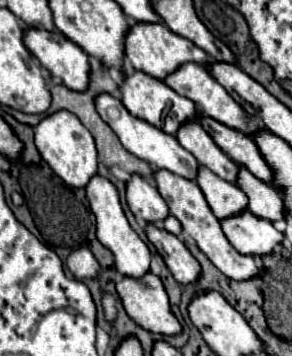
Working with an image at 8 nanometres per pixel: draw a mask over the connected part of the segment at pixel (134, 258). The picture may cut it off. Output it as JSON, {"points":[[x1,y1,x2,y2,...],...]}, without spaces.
{"points":[[94,175,86,187,86,197,90,201,90,209,92,213,96,215,96,237,98,241,112,251,114,255,114,261,116,261,116,269,118,273,126,275,126,277,132,277,132,279,140,279,144,277,148,271,150,271,150,261,152,261,152,255,150,255,150,249,148,245,138,237,138,233,130,227,124,211,122,211,122,205,120,205,120,195,118,195,118,189,114,187,114,183,106,177,100,177,100,175]]}

